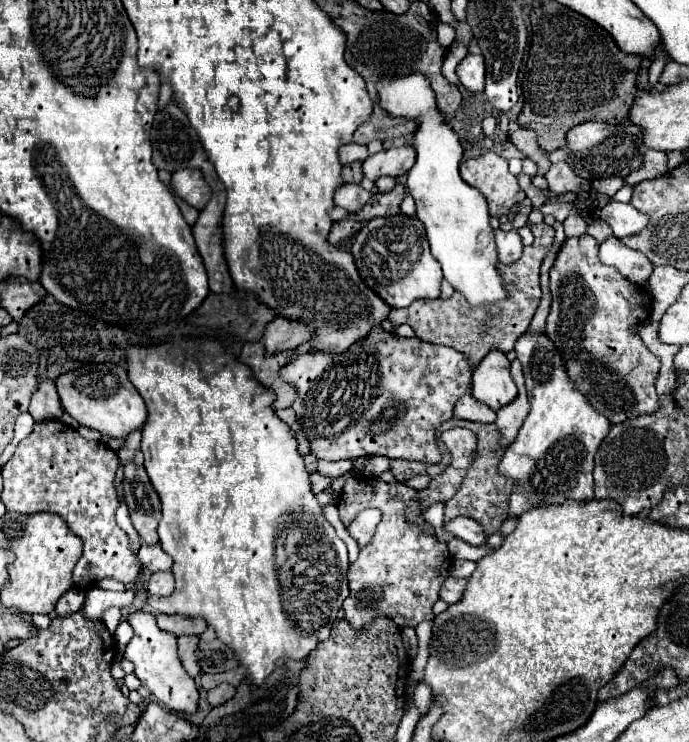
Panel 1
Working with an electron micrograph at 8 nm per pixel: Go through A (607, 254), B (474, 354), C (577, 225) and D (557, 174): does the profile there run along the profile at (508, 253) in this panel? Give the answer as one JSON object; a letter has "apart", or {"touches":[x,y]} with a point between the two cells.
{"A":"apart","B":{"touches":[514,261]},"C":"apart","D":"apart"}

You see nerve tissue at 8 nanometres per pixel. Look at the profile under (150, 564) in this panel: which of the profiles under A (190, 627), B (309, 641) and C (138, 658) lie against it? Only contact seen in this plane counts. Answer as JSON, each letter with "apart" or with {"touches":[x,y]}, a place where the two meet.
{"A":"apart","B":{"touches":[167,554]},"C":"apart"}

